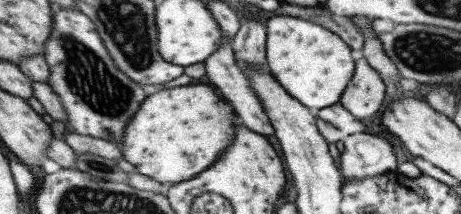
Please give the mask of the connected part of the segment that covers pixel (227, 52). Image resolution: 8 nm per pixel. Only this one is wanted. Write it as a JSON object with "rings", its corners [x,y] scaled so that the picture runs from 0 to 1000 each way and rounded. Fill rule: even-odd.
{"rings":[[[486,182],[469,229],[469,243],[458,266],[451,266],[443,294],[456,393],[512,505],[512,523],[525,551],[529,589],[575,640],[597,626],[597,598],[588,584],[586,547],[575,519],[573,491],[568,491],[564,453],[551,435],[551,411],[544,407],[542,379],[527,336],[525,308],[514,285],[503,201]]]}

